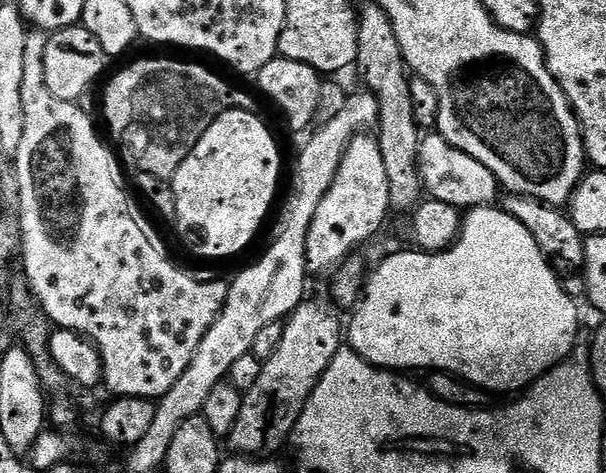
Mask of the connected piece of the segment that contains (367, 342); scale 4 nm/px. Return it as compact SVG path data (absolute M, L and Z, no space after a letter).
M475 207L465 214L462 222L462 231L458 234L458 240L445 249L442 253L394 253L386 257L374 269L374 274L369 274L364 285L364 292L360 297L355 315L348 321L348 345L357 351L365 361L370 361L379 369L391 371L410 371L406 369L426 369L425 371L437 371L451 373L460 379L464 379L469 385L475 385L477 389L490 393L514 393L525 390L534 384L539 377L549 373L555 365L562 364L574 351L578 337L578 309L574 301L562 290L558 277L554 274L551 262L540 251L536 239L524 227L524 223L517 221L511 213L507 213L501 207Z

